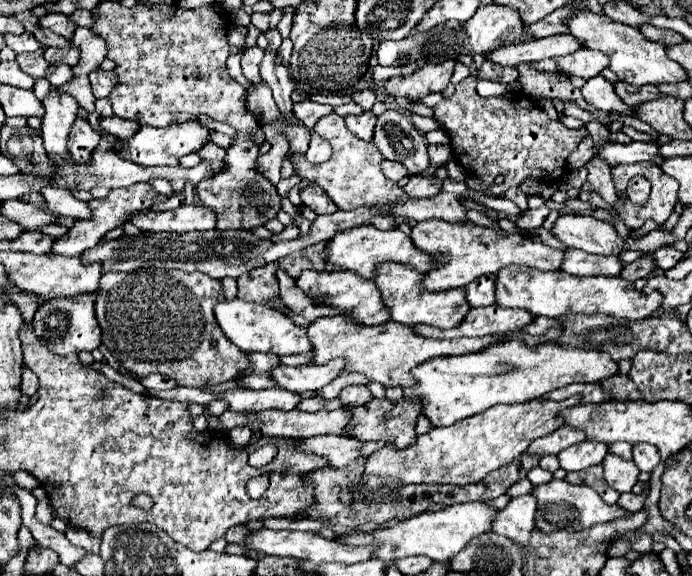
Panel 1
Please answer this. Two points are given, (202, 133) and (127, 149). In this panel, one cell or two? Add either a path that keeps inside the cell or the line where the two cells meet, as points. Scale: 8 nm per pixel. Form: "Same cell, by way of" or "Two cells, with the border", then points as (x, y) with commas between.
Same cell, by way of (146, 143)

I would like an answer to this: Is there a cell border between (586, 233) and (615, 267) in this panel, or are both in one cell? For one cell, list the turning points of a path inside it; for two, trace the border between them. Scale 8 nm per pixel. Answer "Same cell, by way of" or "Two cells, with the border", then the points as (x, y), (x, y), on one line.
Two cells, with the border (564, 248), (590, 252), (591, 254), (619, 256)

